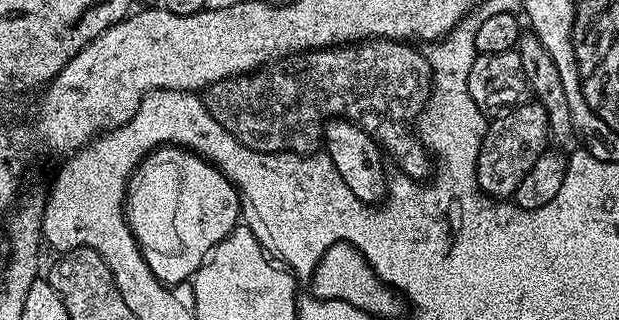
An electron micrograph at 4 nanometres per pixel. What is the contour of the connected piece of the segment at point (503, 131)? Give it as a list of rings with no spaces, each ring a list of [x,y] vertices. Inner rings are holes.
[[[521,102],[505,111],[497,120],[489,123],[480,153],[476,159],[476,177],[480,189],[492,198],[508,198],[530,174],[534,162],[543,156],[550,144],[546,110],[540,103]]]

